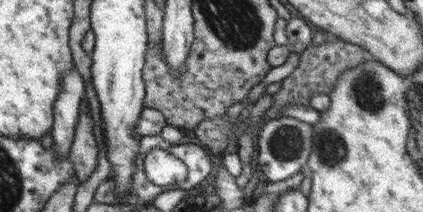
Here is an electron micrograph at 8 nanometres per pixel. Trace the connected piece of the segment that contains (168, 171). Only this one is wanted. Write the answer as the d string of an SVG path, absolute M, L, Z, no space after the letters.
M153 148L151 152L147 152L140 163L145 165L147 179L157 186L175 188L177 184L187 181L187 165L161 148Z

